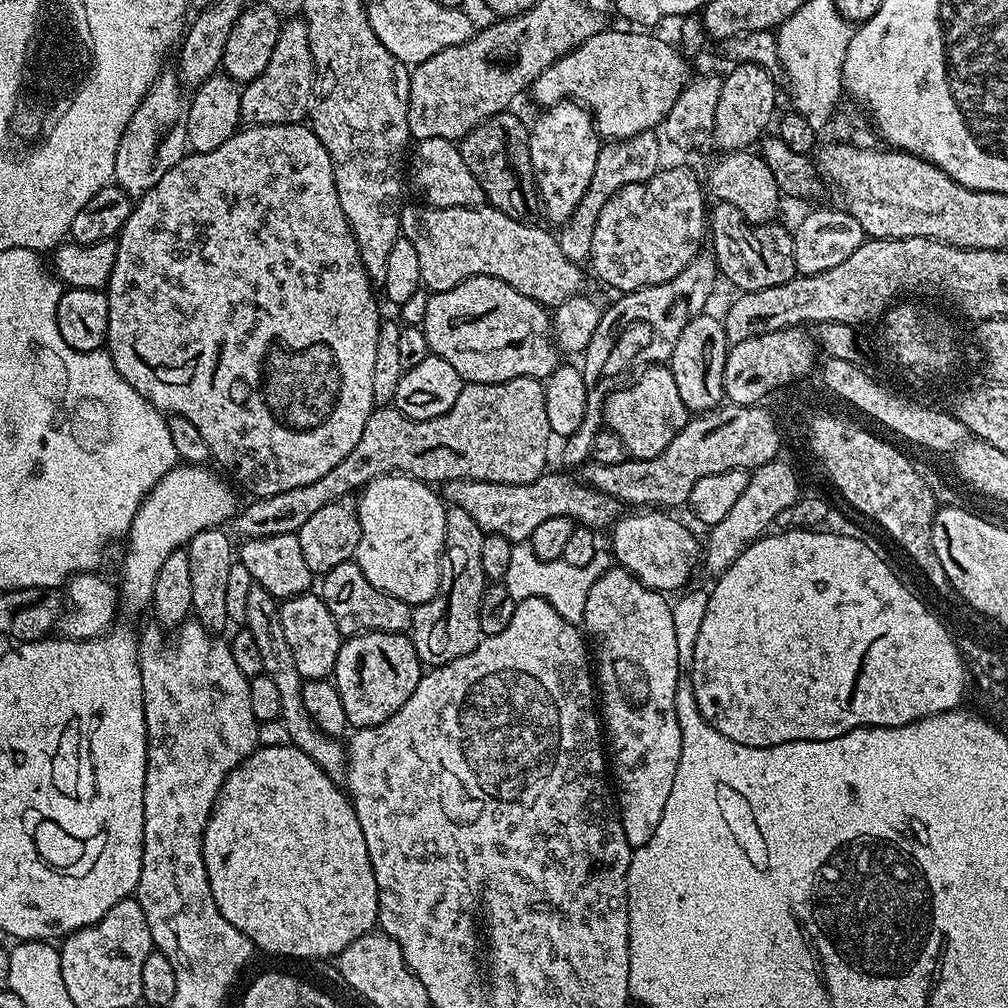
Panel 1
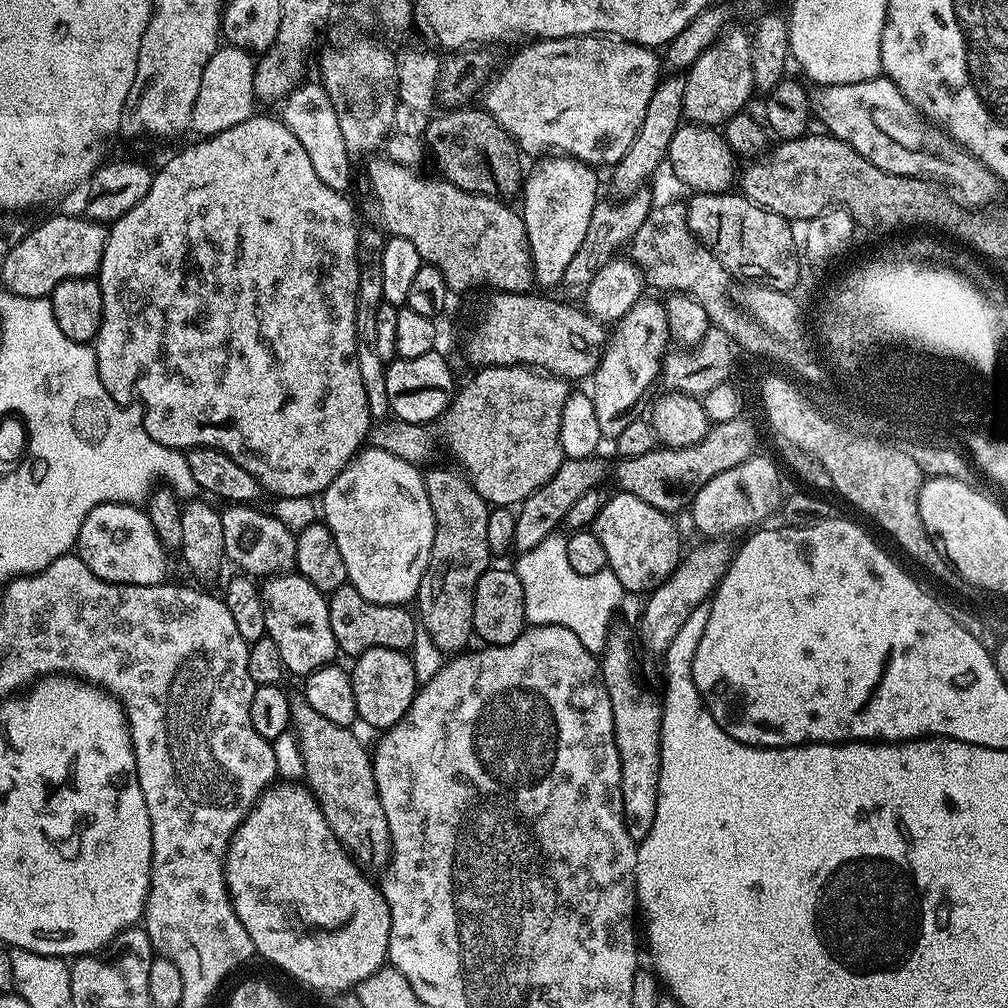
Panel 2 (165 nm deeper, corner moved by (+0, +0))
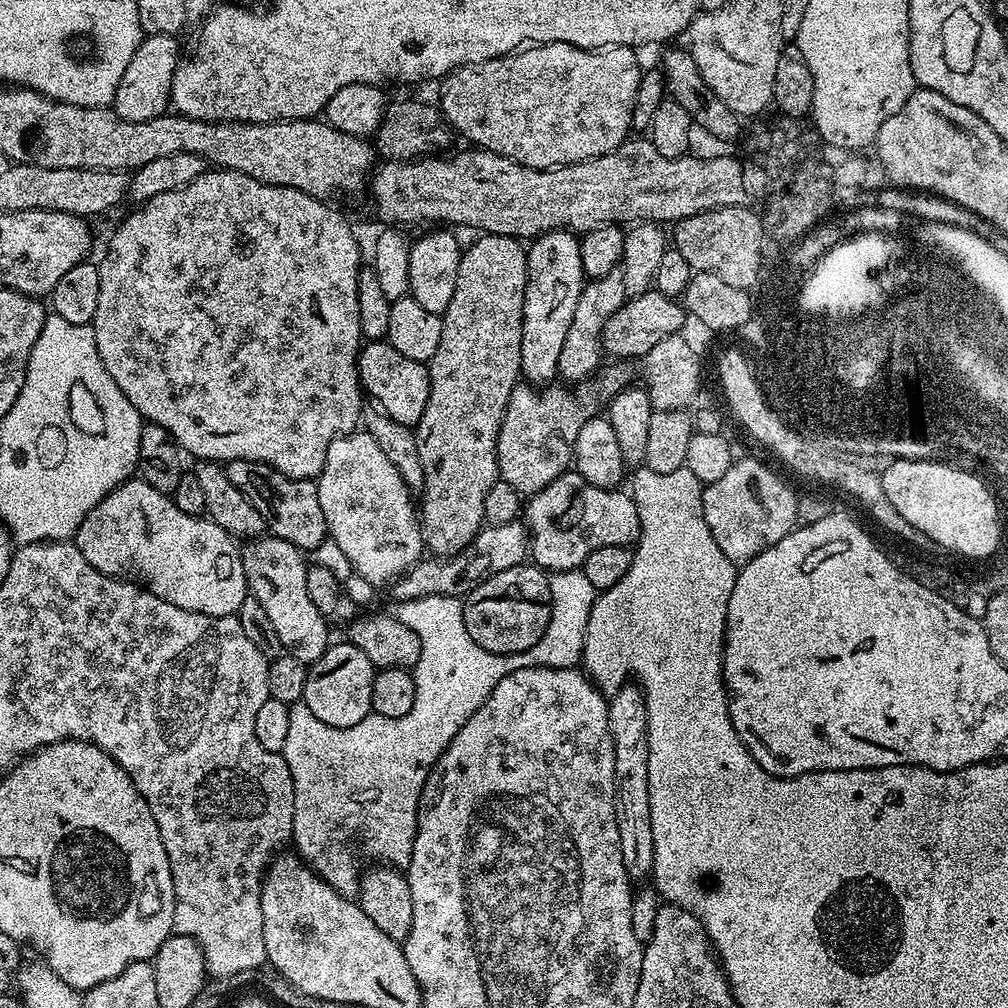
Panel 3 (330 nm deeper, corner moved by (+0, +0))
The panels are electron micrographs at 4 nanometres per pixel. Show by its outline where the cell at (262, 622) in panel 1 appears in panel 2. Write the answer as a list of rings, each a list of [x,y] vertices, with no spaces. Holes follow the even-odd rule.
[[[302,698],[292,700],[291,725],[300,742],[303,779],[308,780],[306,788],[319,804],[334,838],[338,838],[361,872],[383,873],[392,858],[392,839],[386,810],[382,810],[369,749],[368,752],[364,749],[363,742],[352,733],[351,727],[343,728],[338,726],[338,722],[330,722],[330,718],[322,718],[322,714],[318,714],[318,710]]]

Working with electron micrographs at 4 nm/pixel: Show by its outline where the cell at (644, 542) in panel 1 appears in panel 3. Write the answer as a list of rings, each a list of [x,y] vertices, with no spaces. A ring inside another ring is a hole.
[[[580,486],[580,489],[568,500],[564,508],[564,521],[557,528],[552,528],[552,488],[543,488],[527,501],[526,527],[530,533],[530,556],[539,567],[556,570],[561,567],[556,557],[556,548],[560,552],[576,551],[580,558],[589,551],[602,546],[632,546],[640,538],[640,515],[636,502],[627,491],[609,490]],[[560,564],[560,565],[559,565]]]

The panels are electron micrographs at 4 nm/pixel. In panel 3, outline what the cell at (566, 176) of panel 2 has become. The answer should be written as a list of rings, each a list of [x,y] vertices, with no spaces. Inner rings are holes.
[[[553,230],[531,241],[528,254],[528,281],[524,295],[524,341],[520,344],[520,370],[533,385],[547,385],[556,378],[562,346],[574,318],[580,292],[586,285],[581,241],[571,231]]]

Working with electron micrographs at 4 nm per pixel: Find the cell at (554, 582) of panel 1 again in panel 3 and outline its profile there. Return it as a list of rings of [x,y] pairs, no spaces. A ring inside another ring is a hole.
[[[557,571],[549,577],[551,598],[548,603],[551,612],[550,622],[542,639],[533,649],[535,655],[545,667],[573,668],[583,657],[584,640],[588,632],[588,622],[593,602],[596,597],[595,588],[590,585],[583,571]]]

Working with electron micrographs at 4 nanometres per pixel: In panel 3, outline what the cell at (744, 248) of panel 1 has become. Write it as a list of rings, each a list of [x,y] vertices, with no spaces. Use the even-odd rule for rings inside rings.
[[[703,212],[691,216],[689,220],[679,221],[675,228],[674,247],[696,272],[702,272],[705,268],[713,269],[718,278],[731,284],[749,284],[756,277],[760,261],[761,233],[756,219],[749,216],[748,212],[717,212],[710,216]]]

